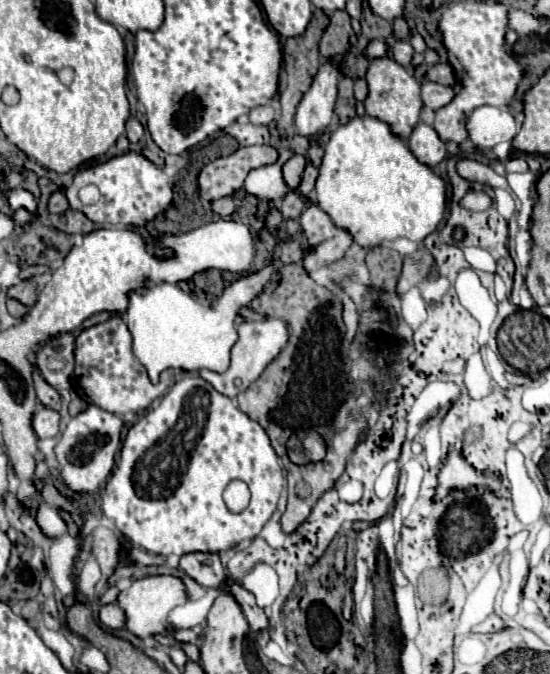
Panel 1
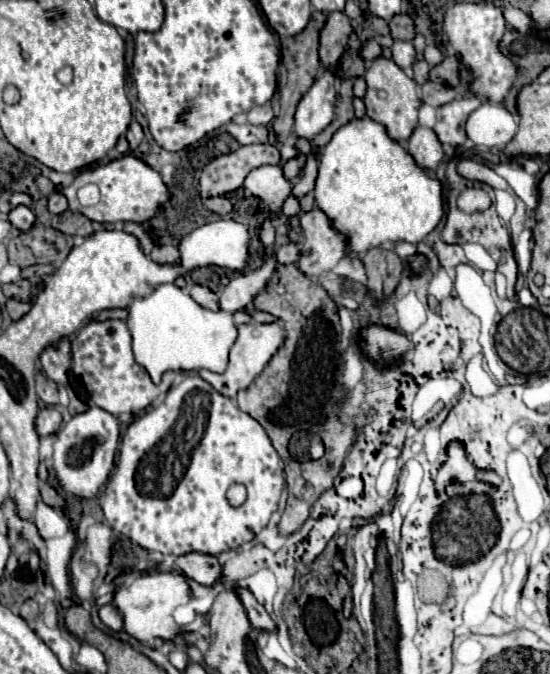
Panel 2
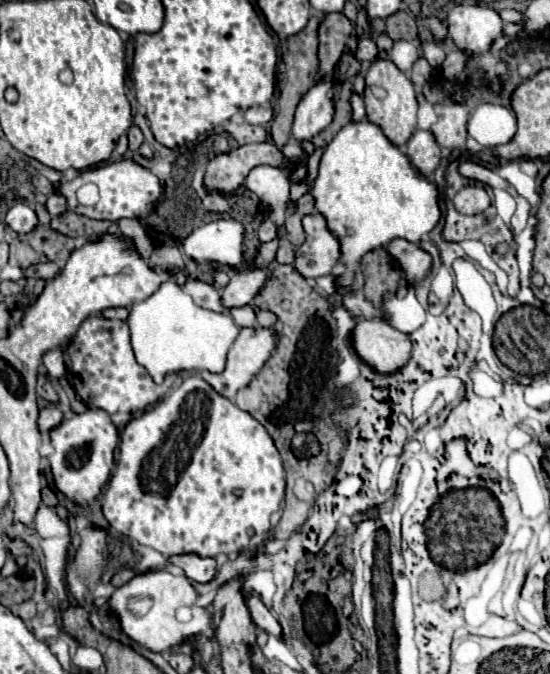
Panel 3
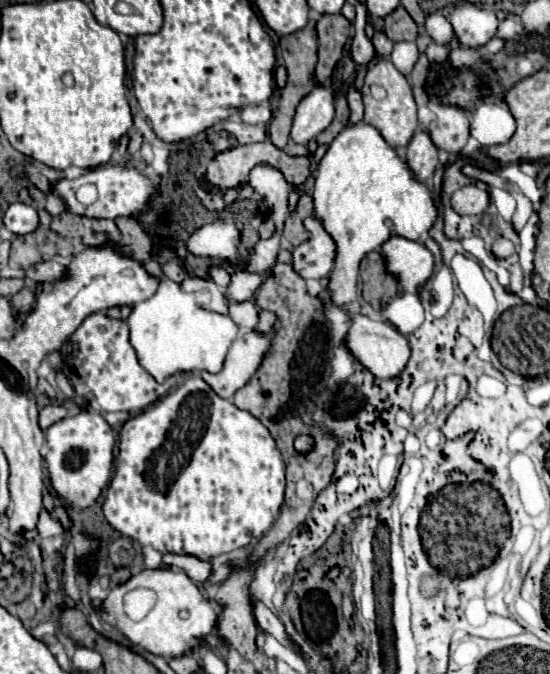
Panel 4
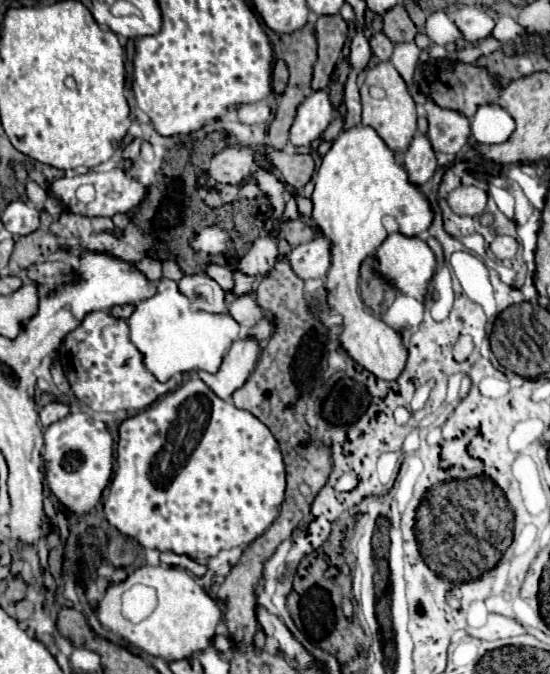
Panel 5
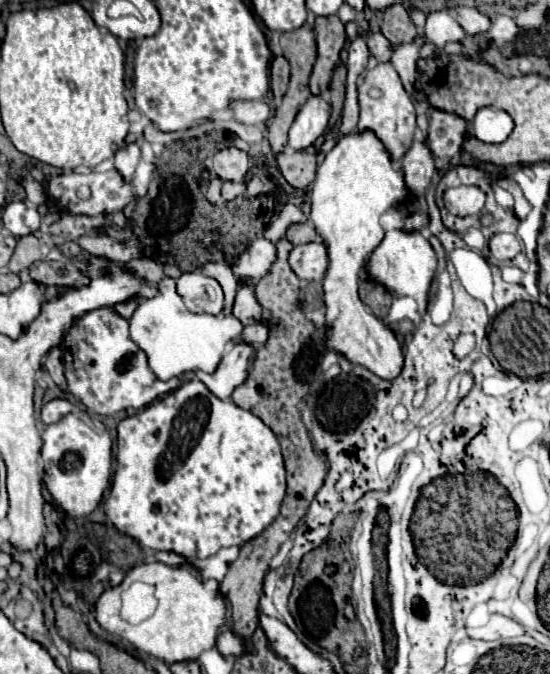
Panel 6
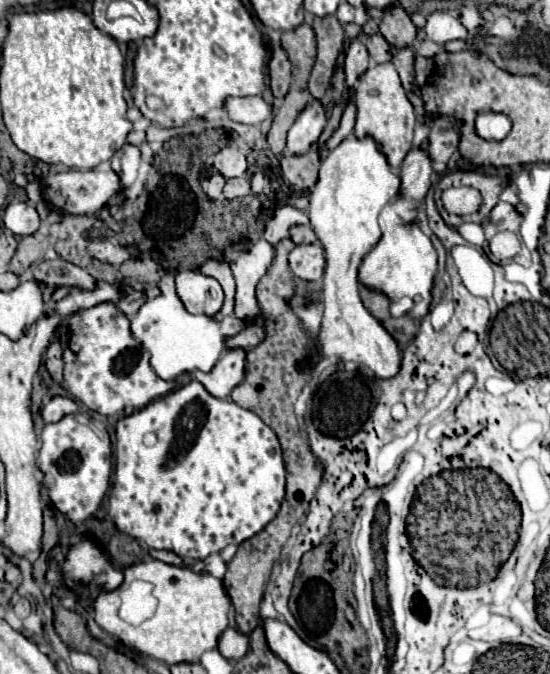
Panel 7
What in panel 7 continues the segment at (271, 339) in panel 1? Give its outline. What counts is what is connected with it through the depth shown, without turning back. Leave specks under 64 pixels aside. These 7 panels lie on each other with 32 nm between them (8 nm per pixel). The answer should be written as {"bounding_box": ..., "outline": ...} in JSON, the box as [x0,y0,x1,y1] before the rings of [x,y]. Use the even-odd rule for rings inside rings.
{"bounding_box":[194,350,246,398],"outline":[[[228,350],[220,356],[214,364],[212,372],[194,372],[194,378],[204,384],[204,388],[216,396],[226,398],[242,380],[244,380],[244,366],[246,366],[246,350]]]}

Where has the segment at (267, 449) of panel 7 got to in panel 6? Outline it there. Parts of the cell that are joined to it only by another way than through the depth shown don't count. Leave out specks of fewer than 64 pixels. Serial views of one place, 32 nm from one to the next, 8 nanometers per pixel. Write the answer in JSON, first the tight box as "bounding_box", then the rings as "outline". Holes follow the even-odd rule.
{"bounding_box":[106,378,286,558],"outline":[[[192,378],[190,382],[172,390],[170,394],[154,400],[148,408],[136,412],[134,416],[120,420],[118,442],[116,442],[116,472],[114,472],[110,496],[106,500],[106,516],[122,534],[136,538],[146,548],[170,550],[184,558],[208,558],[208,556],[216,554],[220,548],[242,546],[248,540],[256,538],[278,516],[284,492],[286,492],[286,470],[284,470],[284,462],[282,462],[280,444],[278,444],[274,432],[252,412],[236,406],[234,402],[216,398],[198,378]]]}

